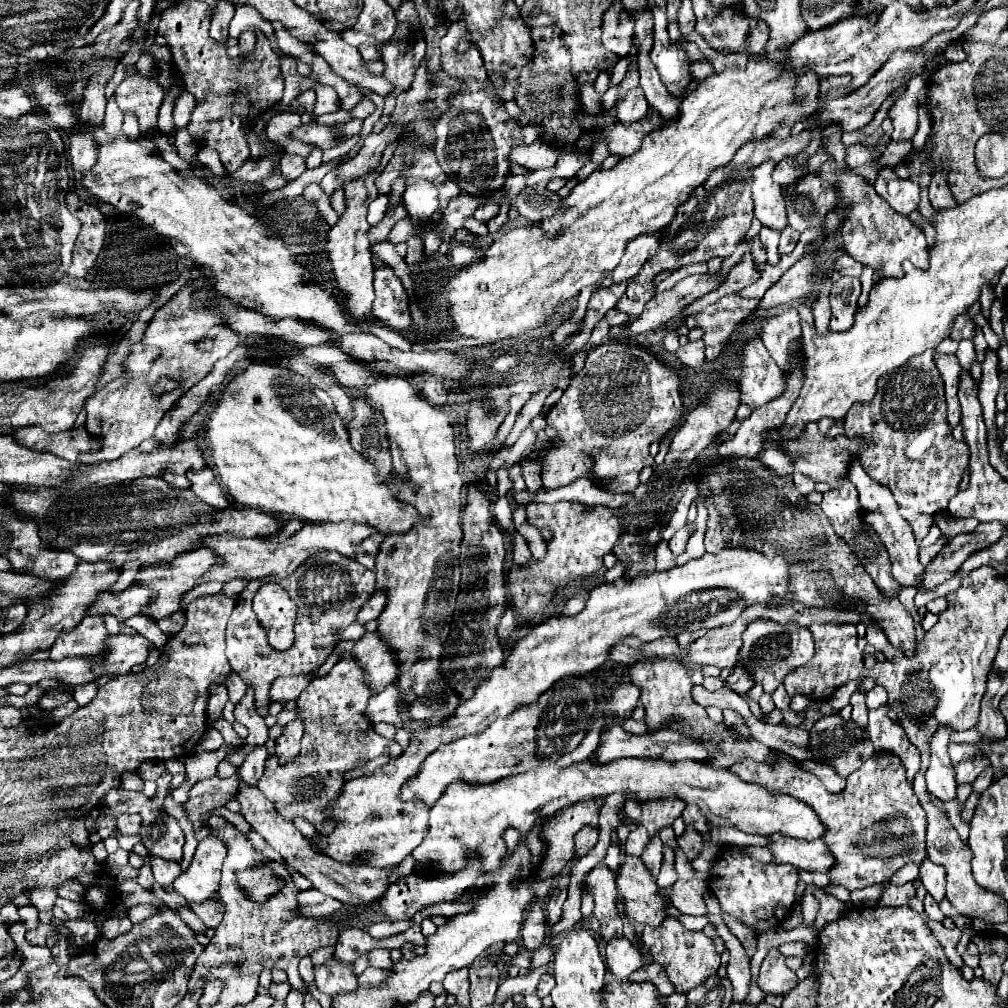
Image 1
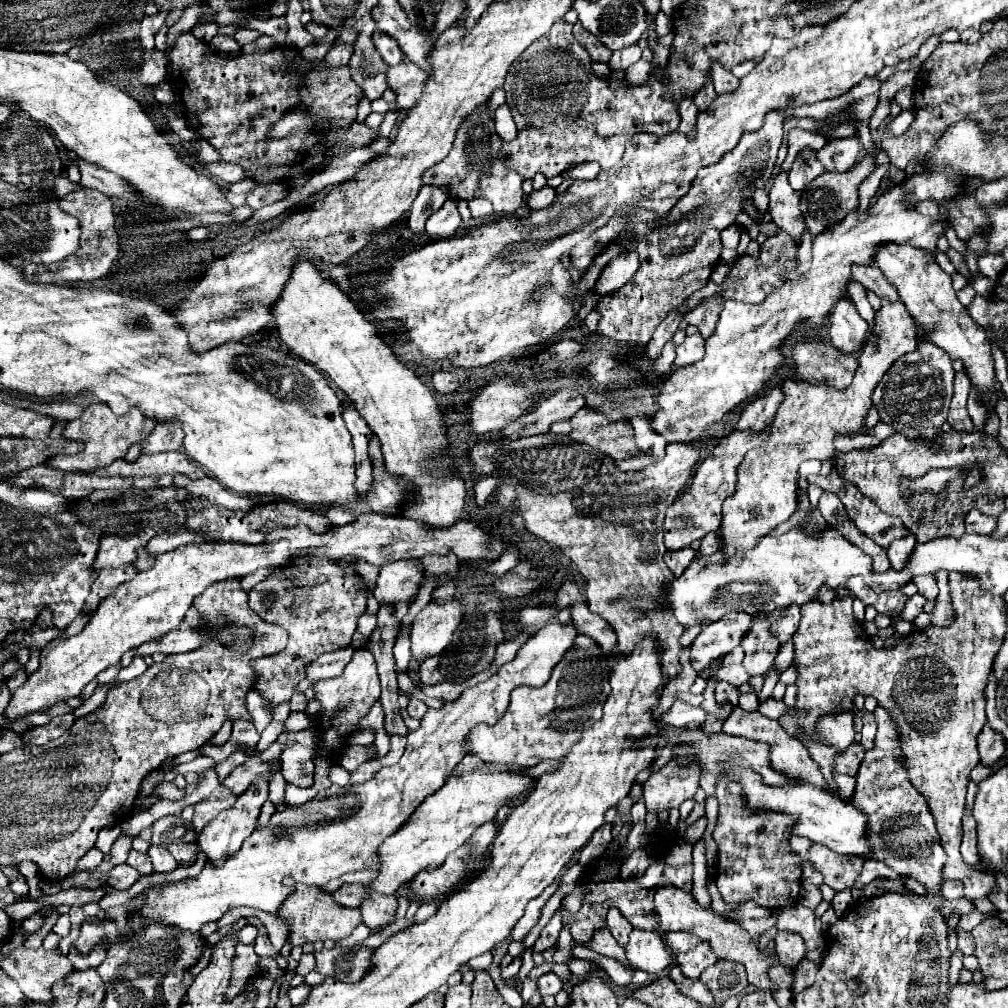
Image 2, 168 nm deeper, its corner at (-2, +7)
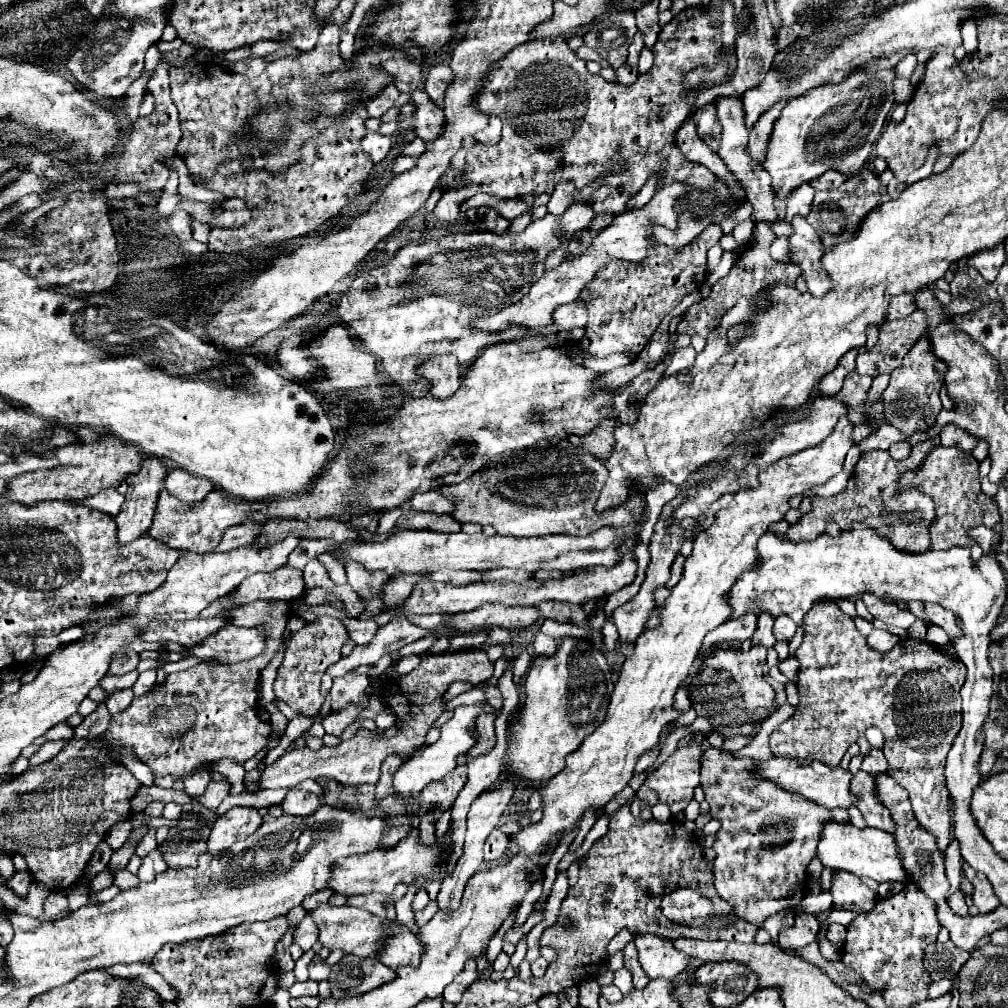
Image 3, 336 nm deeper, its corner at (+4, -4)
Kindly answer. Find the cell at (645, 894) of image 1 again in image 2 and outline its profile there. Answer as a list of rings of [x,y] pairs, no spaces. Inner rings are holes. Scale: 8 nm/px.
[[[664,886],[658,888],[654,896],[656,904],[656,914],[662,932],[692,932],[700,940],[708,942],[712,952],[716,954],[718,960],[732,960],[732,962],[742,962],[748,972],[748,982],[760,990],[778,990],[778,986],[770,980],[768,970],[772,966],[782,966],[778,954],[776,954],[776,942],[770,940],[766,948],[760,948],[760,940],[752,940],[752,936],[732,918],[714,912],[712,908],[702,908],[690,892],[684,892],[674,886]]]

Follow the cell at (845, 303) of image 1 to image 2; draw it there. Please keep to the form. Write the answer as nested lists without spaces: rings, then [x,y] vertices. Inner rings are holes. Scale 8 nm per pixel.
[[[840,300],[830,316],[830,338],[842,354],[858,354],[860,340],[866,340],[868,324],[860,318],[854,302]]]

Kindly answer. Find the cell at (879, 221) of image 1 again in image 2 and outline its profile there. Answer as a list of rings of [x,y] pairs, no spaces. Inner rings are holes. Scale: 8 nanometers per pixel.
[[[884,244],[876,250],[874,264],[884,272],[888,282],[896,286],[910,316],[914,316],[914,320],[922,324],[922,332],[926,332],[928,340],[950,354],[950,358],[964,362],[964,370],[978,392],[978,400],[986,406],[986,410],[992,412],[998,402],[992,346],[986,332],[982,332],[982,328],[978,328],[978,324],[970,320],[970,314],[958,302],[950,276],[936,264],[930,252],[922,252],[920,248],[906,244]]]

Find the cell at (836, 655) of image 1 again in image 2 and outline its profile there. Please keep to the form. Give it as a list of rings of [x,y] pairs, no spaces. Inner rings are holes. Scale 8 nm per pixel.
[[[956,572],[950,574],[950,590],[956,610],[954,624],[946,628],[928,626],[924,630],[912,630],[890,648],[874,648],[872,638],[852,614],[852,596],[840,596],[832,604],[818,600],[804,604],[800,628],[792,640],[796,646],[794,660],[798,664],[798,698],[794,710],[806,712],[806,718],[798,720],[784,712],[778,722],[808,748],[808,736],[816,742],[824,742],[816,732],[820,718],[852,712],[856,694],[874,696],[878,706],[894,716],[910,782],[926,796],[926,804],[934,816],[942,846],[948,854],[944,876],[962,878],[966,898],[972,900],[984,898],[996,882],[994,876],[978,872],[962,860],[960,842],[970,770],[978,766],[980,760],[976,736],[986,724],[984,688],[994,656],[1006,634],[1006,604],[1002,596],[984,592],[976,578],[966,578]]]

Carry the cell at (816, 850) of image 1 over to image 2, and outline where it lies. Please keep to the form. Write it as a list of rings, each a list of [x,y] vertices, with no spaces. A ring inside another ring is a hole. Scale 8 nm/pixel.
[[[814,844],[810,848],[810,862],[824,874],[824,882],[836,892],[852,888],[864,864],[860,856],[842,856],[822,844]]]

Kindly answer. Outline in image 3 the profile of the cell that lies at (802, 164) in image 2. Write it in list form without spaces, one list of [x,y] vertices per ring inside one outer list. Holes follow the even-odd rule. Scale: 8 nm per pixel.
[[[800,185],[792,189],[786,199],[786,219],[792,219],[794,215],[808,215],[814,193],[816,189],[812,185]]]

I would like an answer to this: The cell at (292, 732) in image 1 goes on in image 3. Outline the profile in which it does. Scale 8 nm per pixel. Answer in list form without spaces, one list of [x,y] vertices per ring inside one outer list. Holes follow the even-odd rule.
[[[288,789],[288,795],[282,801],[284,813],[288,815],[310,815],[322,805],[322,799],[318,795],[310,795],[298,789]]]

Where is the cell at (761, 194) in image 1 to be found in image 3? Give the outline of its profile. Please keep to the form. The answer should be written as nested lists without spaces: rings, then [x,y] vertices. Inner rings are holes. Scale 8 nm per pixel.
[[[800,215],[790,221],[790,227],[792,233],[788,235],[788,243],[792,265],[798,265],[802,269],[802,277],[806,279],[808,291],[820,297],[824,295],[824,291],[828,291],[828,277],[820,267],[820,255],[824,253],[820,237]]]

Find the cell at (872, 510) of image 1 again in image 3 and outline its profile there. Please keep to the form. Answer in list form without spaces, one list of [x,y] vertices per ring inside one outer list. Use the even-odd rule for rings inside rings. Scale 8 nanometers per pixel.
[[[924,603],[924,613],[926,613],[926,617],[928,617],[932,623],[940,625],[950,637],[958,637],[958,635],[960,635],[960,629],[958,629],[956,623],[954,623],[952,611],[948,611],[948,609],[940,607],[940,605]]]

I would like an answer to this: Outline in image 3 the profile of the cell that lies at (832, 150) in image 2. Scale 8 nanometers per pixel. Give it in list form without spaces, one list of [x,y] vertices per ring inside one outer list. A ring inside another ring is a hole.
[[[828,169],[822,177],[818,177],[818,179],[814,179],[810,185],[814,187],[814,189],[832,189],[832,187],[838,187],[840,183],[844,183],[844,175],[840,175],[838,171],[832,171],[832,169]]]

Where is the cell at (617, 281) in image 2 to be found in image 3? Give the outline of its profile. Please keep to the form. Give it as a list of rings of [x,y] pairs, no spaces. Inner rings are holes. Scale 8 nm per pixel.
[[[578,297],[576,301],[560,305],[554,311],[554,321],[556,321],[558,329],[584,327],[586,325],[586,305],[584,305],[584,301],[580,301],[580,297]]]

